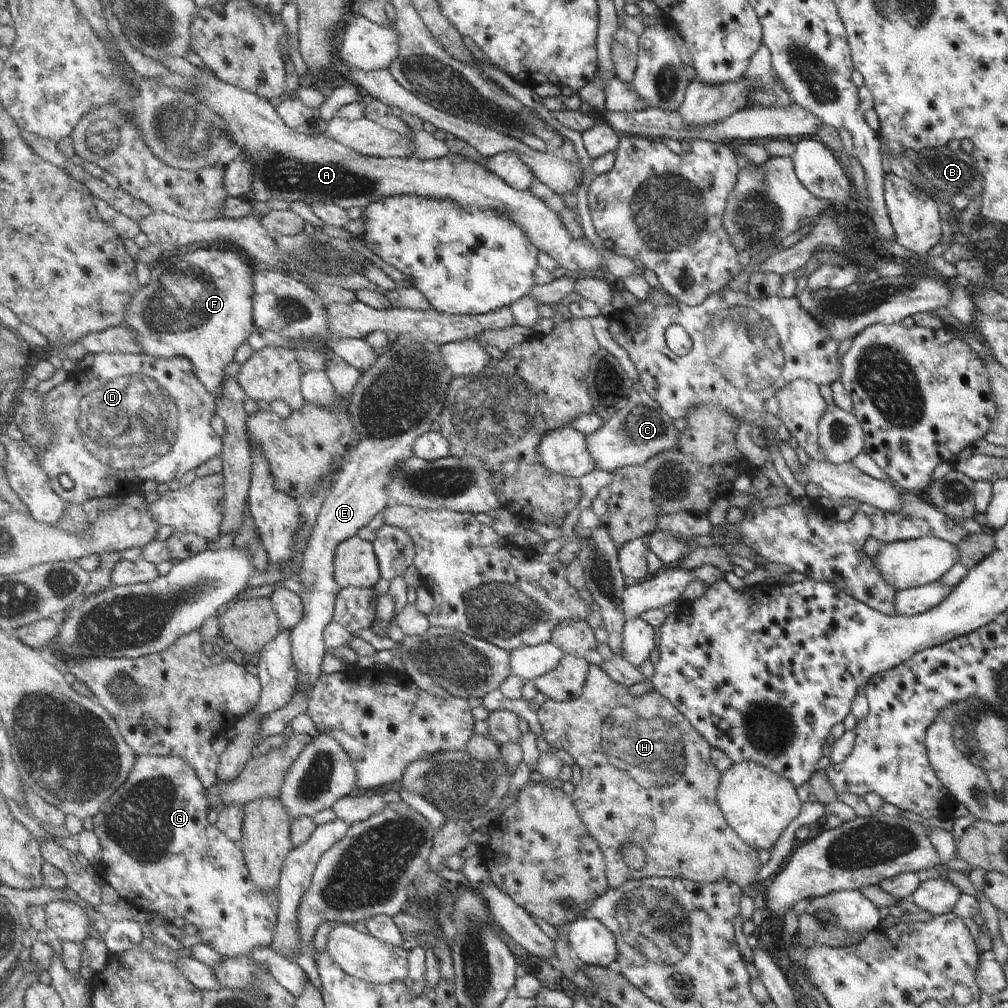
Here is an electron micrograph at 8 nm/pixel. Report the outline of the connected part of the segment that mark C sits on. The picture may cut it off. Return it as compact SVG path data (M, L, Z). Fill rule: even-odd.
M639 377L628 406L619 410L598 432L587 435L591 455L601 471L615 473L624 467L643 465L659 454L674 450L679 443L681 433L674 429L674 419L649 396L640 380Z

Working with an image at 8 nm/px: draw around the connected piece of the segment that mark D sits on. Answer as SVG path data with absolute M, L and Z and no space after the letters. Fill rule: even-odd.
M100 353L93 355L94 359L90 366L81 368L80 371L73 371L67 380L42 396L44 411L42 412L42 420L45 425L52 429L52 441L46 445L40 454L42 459L40 465L47 477L51 480L51 487L67 504L82 505L87 500L93 500L101 497L127 497L132 493L139 491L139 487L147 480L155 483L168 483L171 480L180 479L199 468L201 464L209 462L211 458L215 458L217 454L223 451L222 438L217 436L217 432L211 426L211 418L216 415L216 399L205 389L205 386L195 376L189 360L172 357L169 359L157 359L153 356L142 355L141 353ZM66 474L74 483L70 490L65 490L59 482L59 476Z

